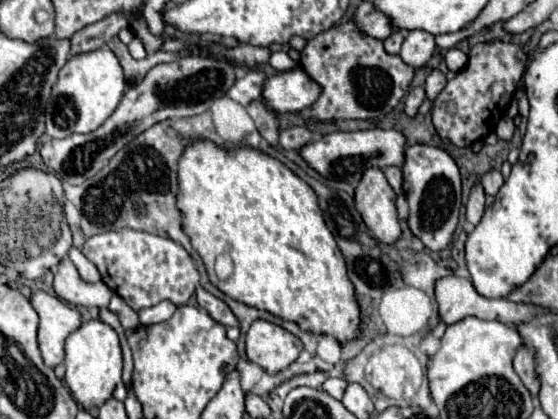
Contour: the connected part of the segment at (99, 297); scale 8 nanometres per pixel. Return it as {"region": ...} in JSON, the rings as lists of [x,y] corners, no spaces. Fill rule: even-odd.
{"region":[[[64,256],[58,264],[58,270],[54,274],[54,288],[56,294],[70,302],[72,306],[96,306],[96,308],[104,308],[110,302],[110,288],[100,284],[86,284],[82,282],[82,278],[78,276],[74,264],[70,262],[68,256]]]}

